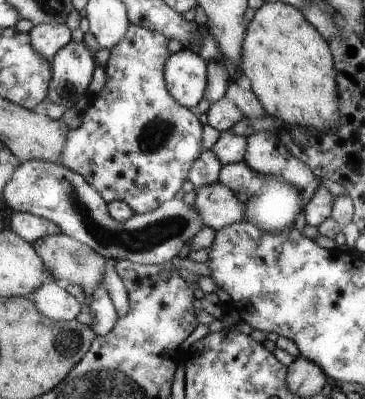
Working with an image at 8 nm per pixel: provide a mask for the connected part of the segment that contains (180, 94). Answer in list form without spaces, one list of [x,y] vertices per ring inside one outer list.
[[[182,48],[166,62],[165,78],[170,94],[180,104],[196,106],[209,88],[209,64],[198,52]]]

